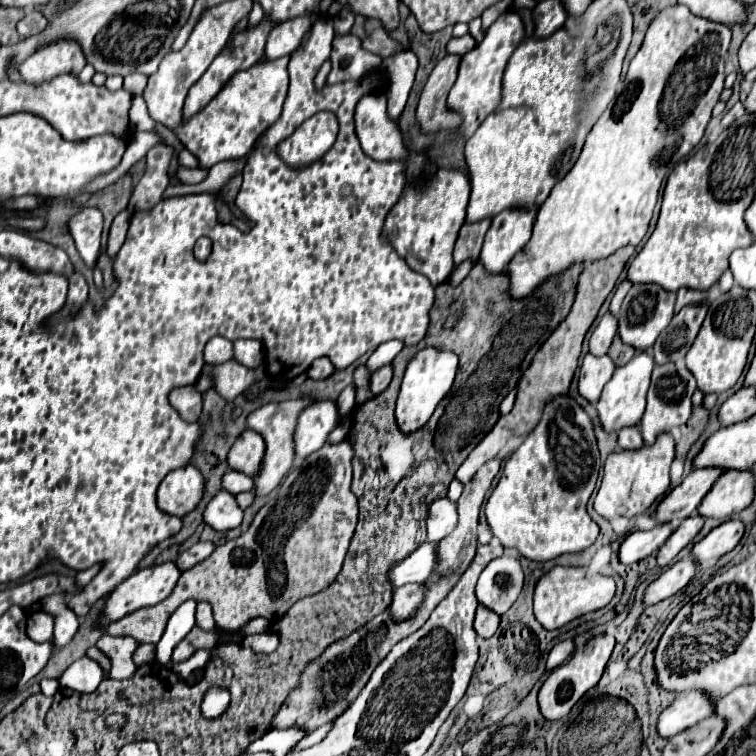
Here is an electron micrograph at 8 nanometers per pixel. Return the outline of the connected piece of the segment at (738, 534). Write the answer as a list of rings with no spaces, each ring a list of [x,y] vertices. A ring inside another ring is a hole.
[[[741,520],[723,522],[693,546],[693,556],[699,558],[699,564],[711,558],[719,558],[731,552],[739,544],[739,540],[743,538],[743,532],[745,532],[745,526]]]

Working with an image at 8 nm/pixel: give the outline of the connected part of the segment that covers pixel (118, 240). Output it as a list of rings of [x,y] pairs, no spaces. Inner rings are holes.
[[[127,209],[121,211],[113,220],[109,230],[107,254],[113,258],[123,245],[129,227],[131,214]]]

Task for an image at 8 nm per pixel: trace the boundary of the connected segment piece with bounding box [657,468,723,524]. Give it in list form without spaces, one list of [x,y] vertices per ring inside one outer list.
[[[699,468],[693,470],[683,484],[671,490],[667,498],[661,500],[657,508],[659,522],[683,522],[691,514],[695,514],[697,506],[701,504],[703,496],[713,488],[717,478],[723,474],[721,468]]]

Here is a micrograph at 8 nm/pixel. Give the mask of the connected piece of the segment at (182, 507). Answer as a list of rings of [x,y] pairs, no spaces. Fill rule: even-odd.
[[[193,466],[171,472],[157,490],[157,506],[177,518],[193,512],[205,492],[203,474]]]

